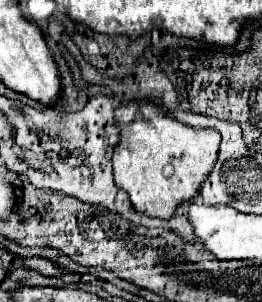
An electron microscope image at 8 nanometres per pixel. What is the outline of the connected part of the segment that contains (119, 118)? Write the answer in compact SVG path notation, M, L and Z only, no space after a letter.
M134 99L118 105L114 111L114 119L116 119L116 129L120 129L120 143L114 147L114 155L112 155L116 185L130 195L130 201L138 211L146 211L152 217L170 217L176 205L190 201L196 189L202 187L204 179L208 177L216 161L220 135L210 127L194 129L180 123L174 115L170 115L168 109L156 105L150 99L142 99L142 101Z

